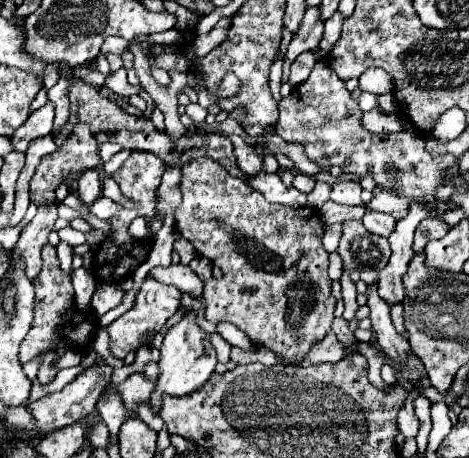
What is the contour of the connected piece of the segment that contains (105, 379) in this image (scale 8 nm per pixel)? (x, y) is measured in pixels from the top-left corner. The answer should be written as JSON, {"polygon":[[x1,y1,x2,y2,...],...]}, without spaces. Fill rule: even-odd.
{"polygon":[[106,363,92,365,92,367,84,369,74,381,70,381,62,391,50,393,50,395,30,403,28,409,30,409,30,413,36,419,40,435,48,435,54,429,60,429,64,425,70,425,70,423,76,423,76,421,82,421,84,417,88,417,94,411,94,407,96,407,96,403,98,403,98,399,100,399,100,395,104,391,104,387,112,381,112,371,114,369,110,365,106,365]]}

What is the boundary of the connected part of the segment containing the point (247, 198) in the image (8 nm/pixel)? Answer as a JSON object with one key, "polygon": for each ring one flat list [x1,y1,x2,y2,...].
{"polygon":[[210,157,192,159,182,167,180,193,182,203,174,211,180,235,194,245,198,255,212,259,224,273,222,279,212,279,204,285,206,319,214,323,234,323,254,345,274,351,286,365,304,361,310,349,330,331,336,309,332,281,328,277,328,251,322,247,324,223,318,211,312,207,294,209,280,203,268,203,260,191,252,189,242,179,230,177,228,171]]}

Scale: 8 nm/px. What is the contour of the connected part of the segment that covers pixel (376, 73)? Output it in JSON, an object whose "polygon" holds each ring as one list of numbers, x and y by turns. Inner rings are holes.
{"polygon":[[378,67,366,69,360,75,360,85,358,87,362,91,370,91,370,93,376,93,376,95,384,95,384,93,390,93,394,89,392,77,384,69,378,69]]}

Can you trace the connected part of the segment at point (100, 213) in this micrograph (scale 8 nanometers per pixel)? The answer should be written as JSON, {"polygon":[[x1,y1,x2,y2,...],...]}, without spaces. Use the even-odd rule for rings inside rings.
{"polygon":[[100,197,100,199,96,199,94,201,94,215,98,217,98,219,104,219,104,221,108,221,108,219,112,219,118,211,120,211,120,205,118,203,114,203,112,199,108,199,108,197]]}

